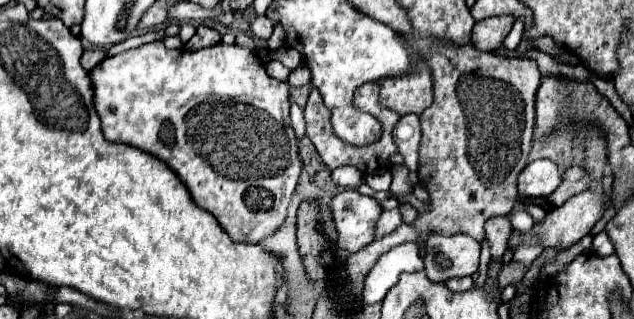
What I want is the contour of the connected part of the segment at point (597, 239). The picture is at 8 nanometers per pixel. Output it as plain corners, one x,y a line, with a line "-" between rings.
605,231
600,232
593,238
592,251
600,257
615,254
614,246

